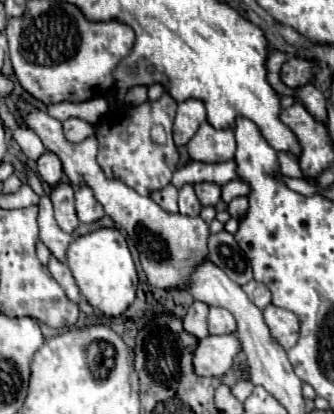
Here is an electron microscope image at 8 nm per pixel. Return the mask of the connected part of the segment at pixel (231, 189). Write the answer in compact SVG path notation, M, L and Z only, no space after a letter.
M234 179L222 187L222 201L230 203L238 195L248 195L248 187L240 179Z

